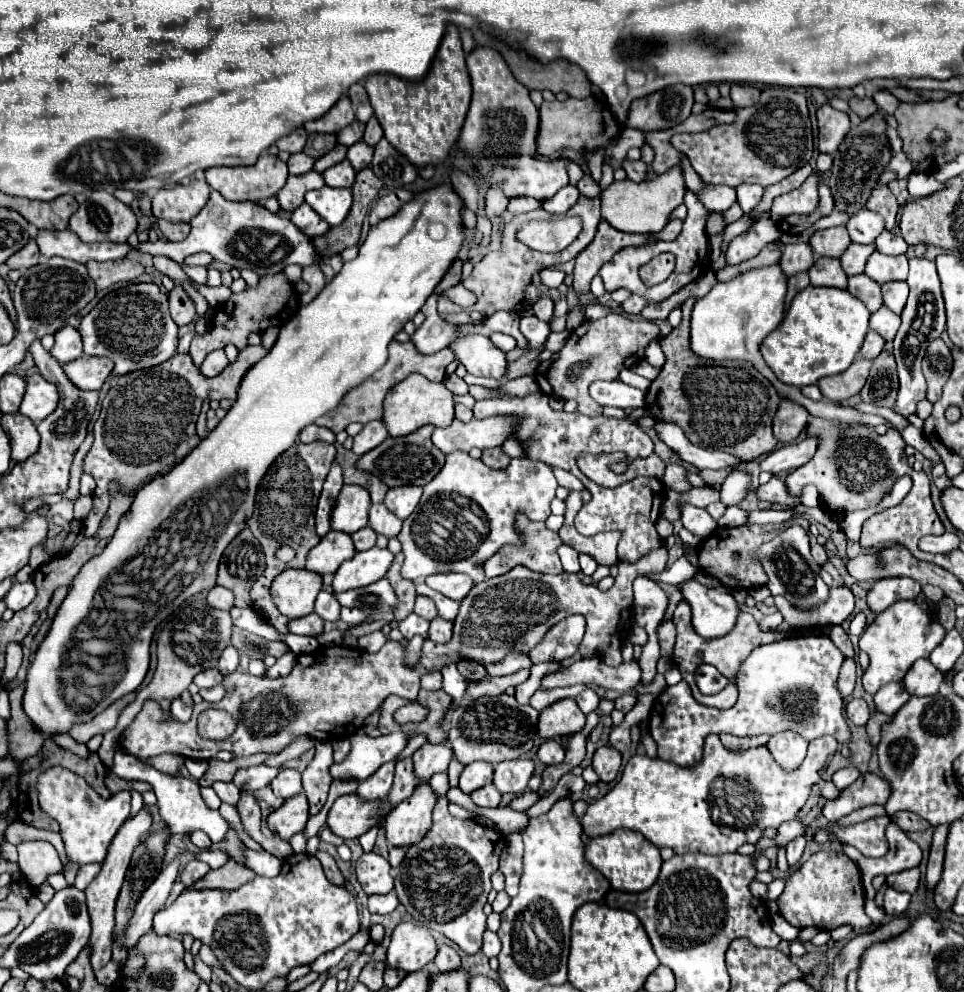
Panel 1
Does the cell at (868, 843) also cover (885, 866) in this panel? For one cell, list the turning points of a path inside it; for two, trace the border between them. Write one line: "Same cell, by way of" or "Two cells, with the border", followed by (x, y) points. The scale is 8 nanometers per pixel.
Two cells, with the border (839, 846), (841, 844), (854, 846), (867, 858), (885, 857), (889, 849), (885, 832), (891, 822)

